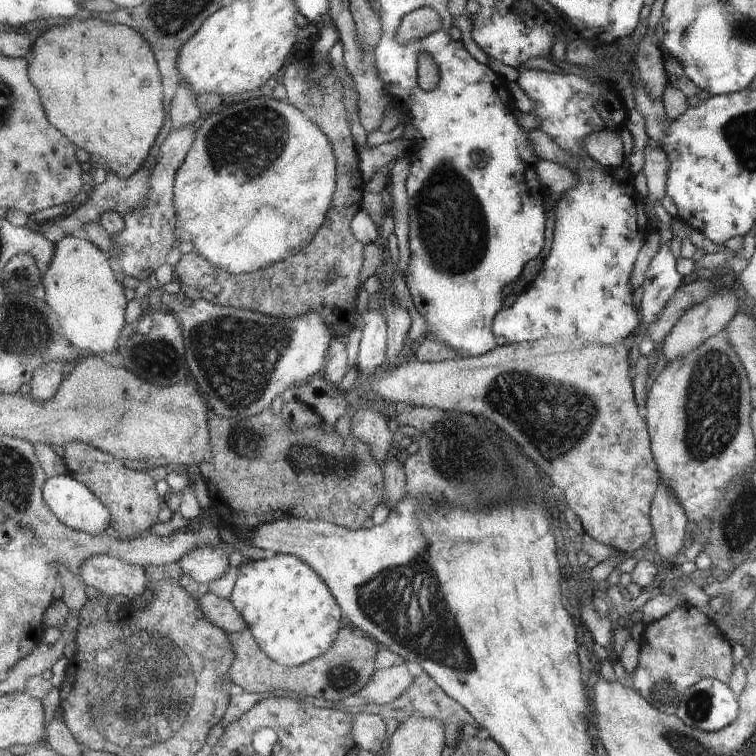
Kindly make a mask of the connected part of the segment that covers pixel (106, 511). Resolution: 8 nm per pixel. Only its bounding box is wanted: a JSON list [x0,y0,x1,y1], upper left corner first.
[45,473,113,536]

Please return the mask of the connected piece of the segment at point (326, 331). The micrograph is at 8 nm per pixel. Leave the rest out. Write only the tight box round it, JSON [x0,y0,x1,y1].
[168,298,335,419]

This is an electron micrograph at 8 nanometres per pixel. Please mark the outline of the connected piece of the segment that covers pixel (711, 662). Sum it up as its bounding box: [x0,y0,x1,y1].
[631,608,738,715]

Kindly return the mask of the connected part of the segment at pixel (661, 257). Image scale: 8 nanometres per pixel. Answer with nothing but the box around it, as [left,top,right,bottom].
[637,200,683,333]

